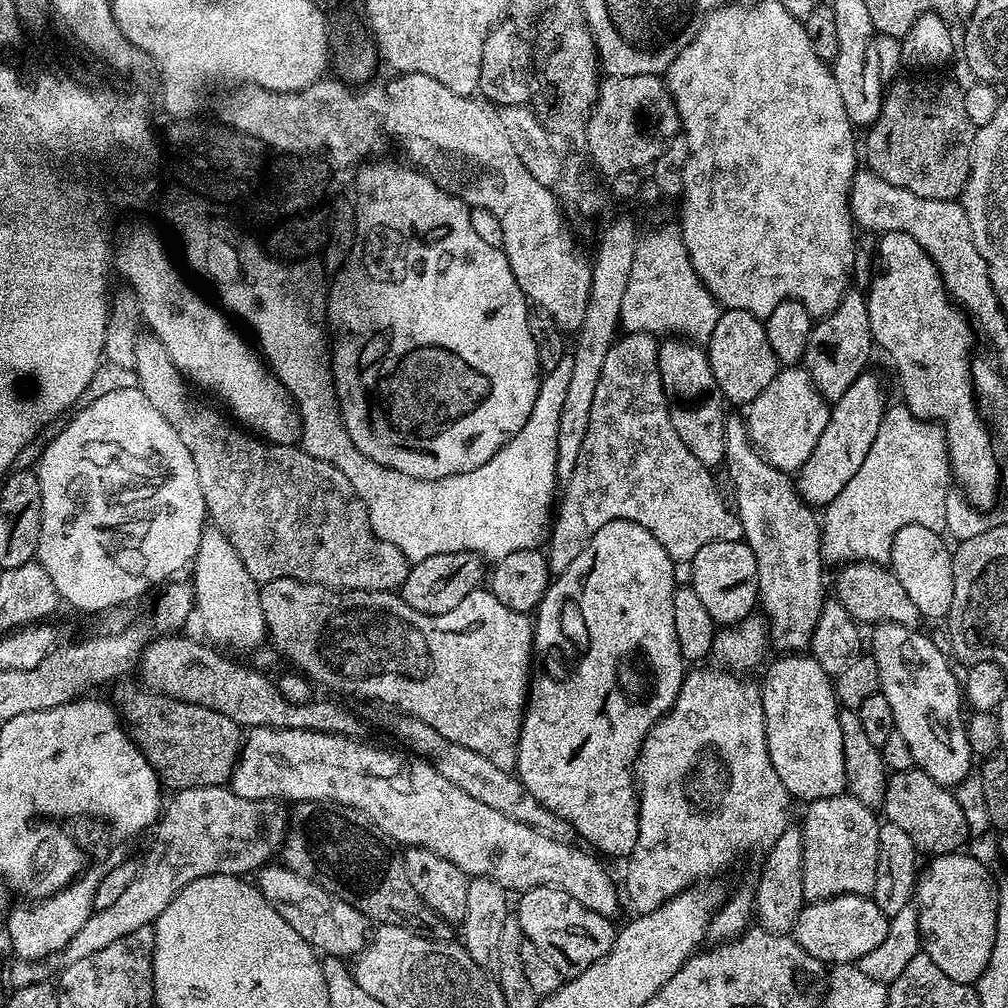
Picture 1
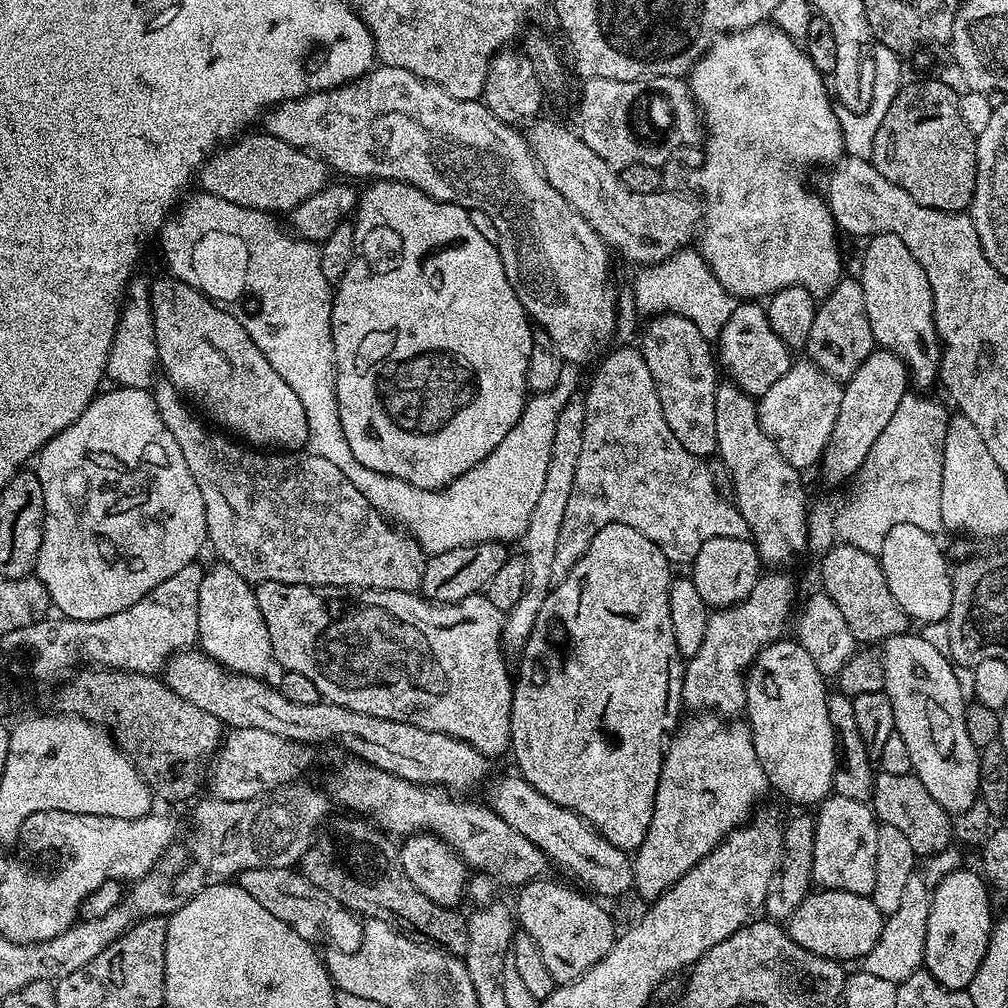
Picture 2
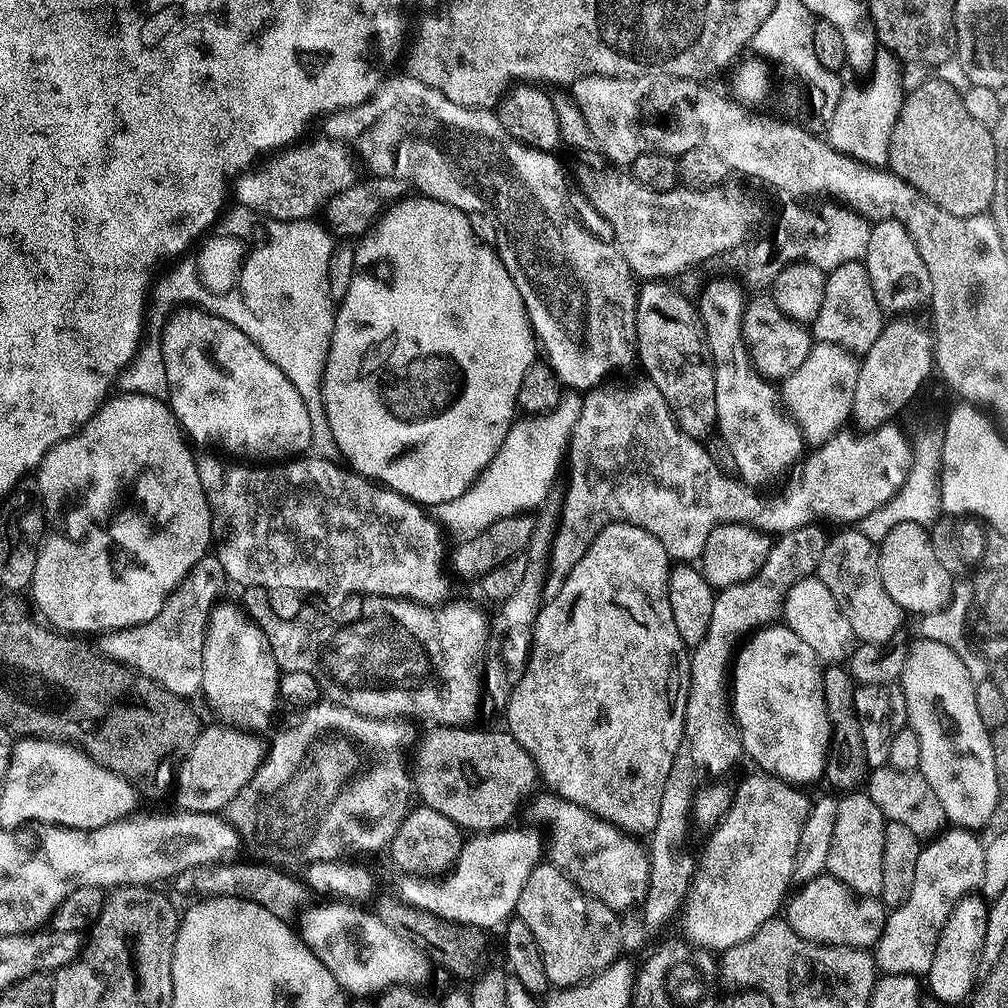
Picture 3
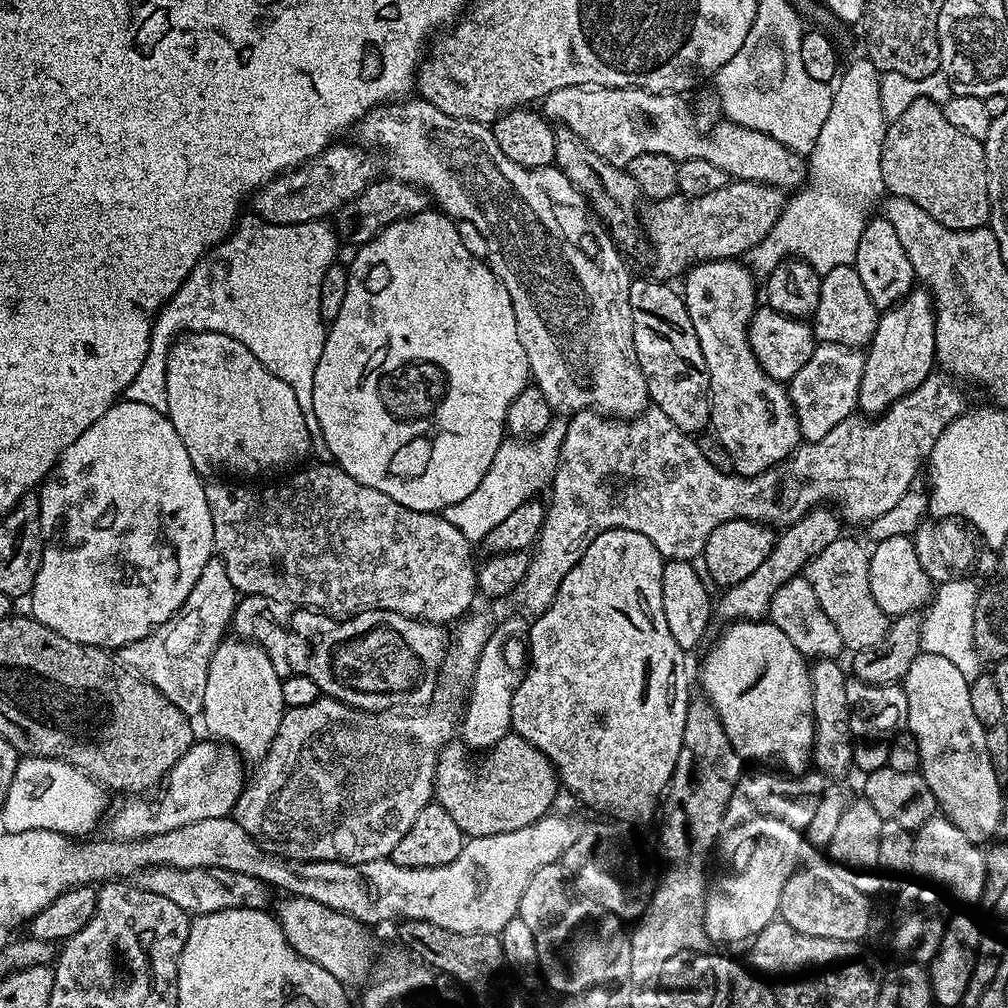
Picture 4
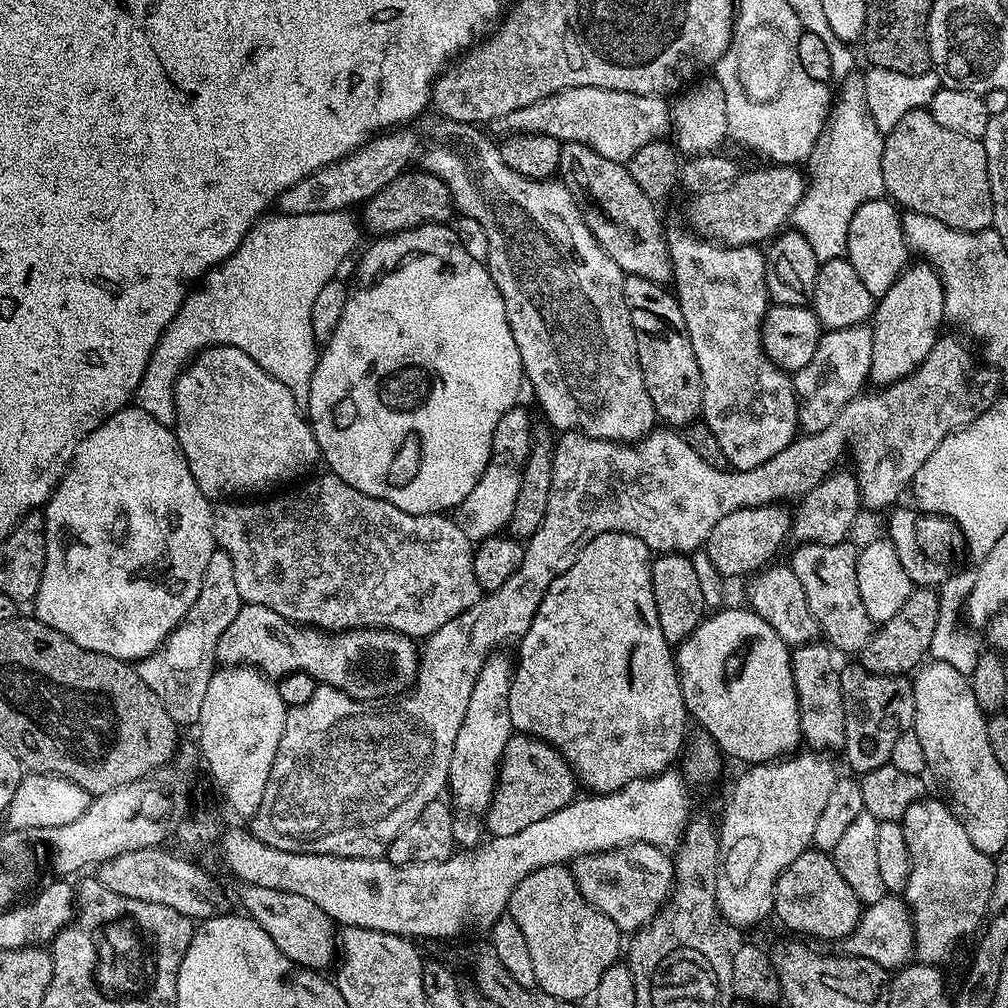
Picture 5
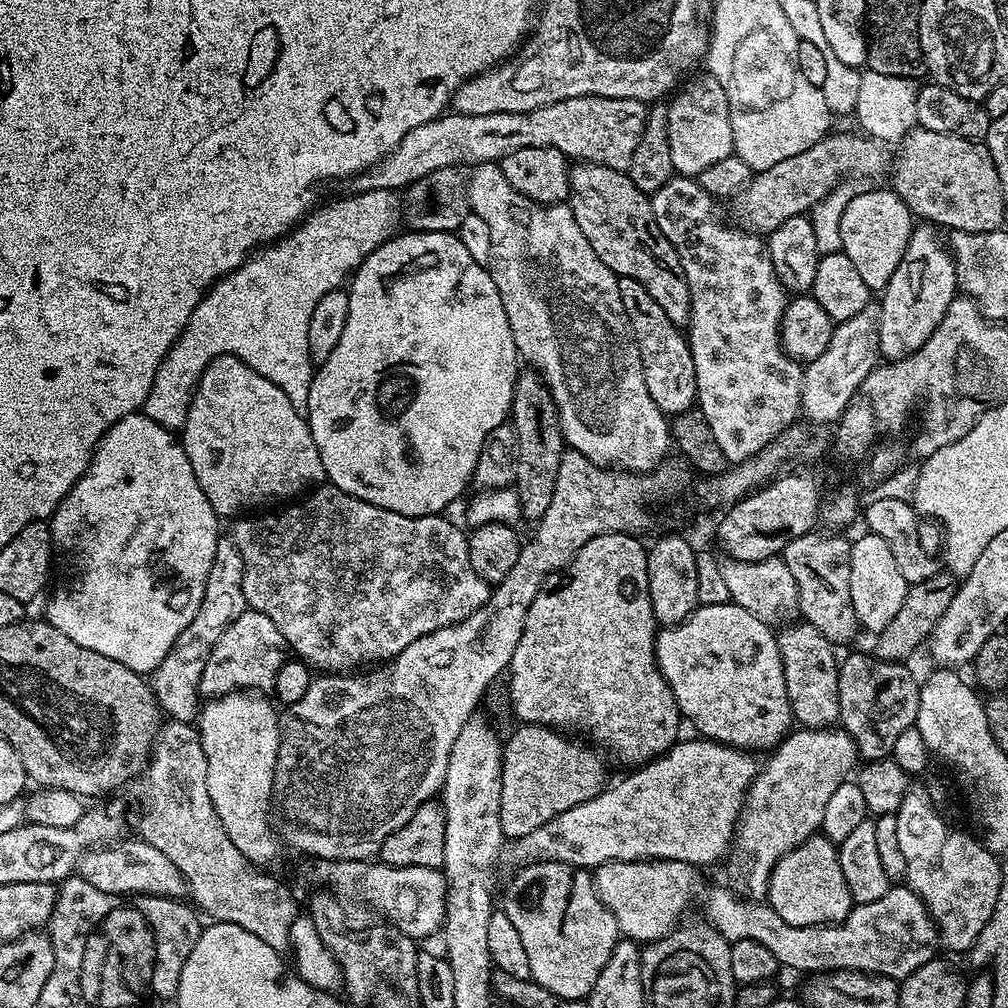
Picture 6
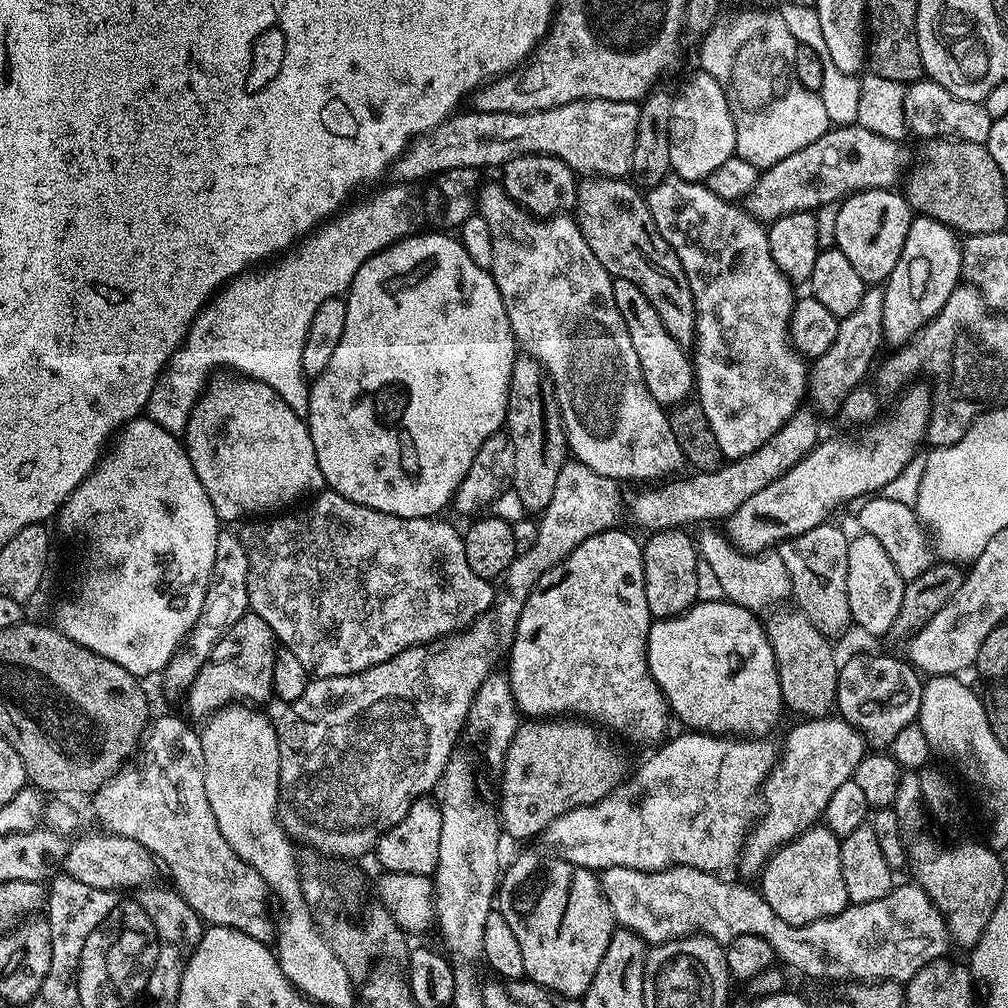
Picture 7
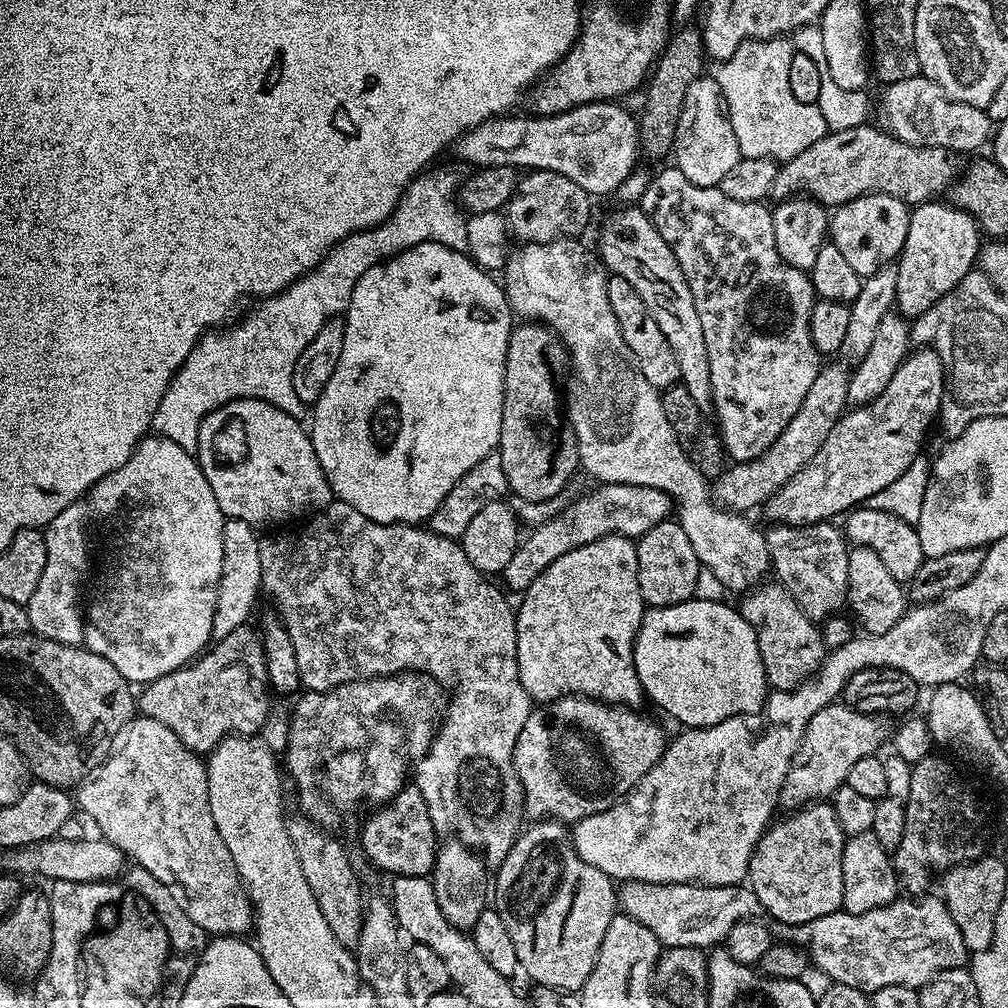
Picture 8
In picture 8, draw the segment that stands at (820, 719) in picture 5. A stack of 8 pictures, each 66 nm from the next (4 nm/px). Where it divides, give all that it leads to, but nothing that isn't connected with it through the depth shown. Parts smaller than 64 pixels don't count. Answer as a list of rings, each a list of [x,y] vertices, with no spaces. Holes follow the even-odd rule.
[[[761,582],[755,588],[743,593],[738,610],[756,629],[758,650],[762,654],[762,666],[766,670],[769,685],[775,691],[788,692],[815,677],[824,663],[826,649],[817,621],[809,620],[794,598],[779,582]]]

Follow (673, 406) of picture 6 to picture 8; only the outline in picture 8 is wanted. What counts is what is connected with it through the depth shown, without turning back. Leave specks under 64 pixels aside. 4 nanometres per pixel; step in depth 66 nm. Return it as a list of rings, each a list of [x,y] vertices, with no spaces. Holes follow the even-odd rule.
[[[609,275],[606,294],[610,294],[610,310],[614,310],[614,318],[618,318],[618,330],[622,330],[622,338],[638,370],[642,370],[642,378],[657,390],[679,384],[678,358],[674,358],[674,350],[670,350],[670,342],[666,342],[666,334],[662,334],[658,322],[654,322],[650,310],[646,310],[646,302],[638,298],[638,290],[634,290],[626,278]]]

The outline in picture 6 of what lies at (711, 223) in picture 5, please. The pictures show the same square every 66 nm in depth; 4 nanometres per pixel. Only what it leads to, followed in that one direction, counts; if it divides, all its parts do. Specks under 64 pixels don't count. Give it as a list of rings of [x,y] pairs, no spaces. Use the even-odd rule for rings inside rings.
[[[835,132],[823,136],[814,146],[810,146],[810,150],[802,150],[802,154],[785,158],[783,162],[778,162],[778,166],[770,166],[770,170],[755,173],[749,184],[731,201],[732,212],[736,215],[735,223],[757,234],[773,232],[778,230],[778,226],[782,226],[782,222],[786,222],[786,218],[811,213],[813,206],[822,202],[822,198],[835,192],[849,178],[856,178],[852,176],[880,176],[889,171],[890,152],[887,152],[889,149],[879,140],[865,134],[855,136],[852,132]]]

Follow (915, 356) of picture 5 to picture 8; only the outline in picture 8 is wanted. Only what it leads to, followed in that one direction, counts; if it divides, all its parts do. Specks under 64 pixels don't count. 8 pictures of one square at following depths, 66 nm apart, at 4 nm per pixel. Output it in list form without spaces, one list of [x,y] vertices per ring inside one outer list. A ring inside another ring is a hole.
[[[945,202],[917,204],[908,217],[908,233],[898,259],[895,261],[898,274],[895,307],[901,316],[921,316],[934,302],[954,290],[968,272],[973,271],[982,247],[979,224],[968,212]]]

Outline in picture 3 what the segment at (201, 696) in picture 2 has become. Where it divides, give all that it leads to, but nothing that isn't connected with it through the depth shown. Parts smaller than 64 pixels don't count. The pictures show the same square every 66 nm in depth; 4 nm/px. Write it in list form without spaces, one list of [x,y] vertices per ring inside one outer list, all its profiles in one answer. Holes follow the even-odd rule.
[[[436,726],[420,740],[416,748],[416,761],[410,764],[410,775],[415,795],[425,808],[433,808],[454,821],[461,830],[474,828],[484,834],[500,830],[509,823],[520,799],[529,795],[532,783],[537,783],[536,764],[507,730],[500,732],[475,732],[472,726]]]

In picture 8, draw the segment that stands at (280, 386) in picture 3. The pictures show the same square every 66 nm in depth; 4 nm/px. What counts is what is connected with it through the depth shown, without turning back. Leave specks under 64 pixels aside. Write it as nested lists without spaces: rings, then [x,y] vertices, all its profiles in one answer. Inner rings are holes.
[[[232,400],[214,409],[200,421],[194,455],[202,474],[206,474],[206,482],[210,482],[210,490],[214,490],[214,498],[218,498],[222,514],[230,520],[241,520],[253,526],[280,524],[291,516],[307,517],[323,512],[334,499],[326,474],[314,454],[309,429],[265,400]]]

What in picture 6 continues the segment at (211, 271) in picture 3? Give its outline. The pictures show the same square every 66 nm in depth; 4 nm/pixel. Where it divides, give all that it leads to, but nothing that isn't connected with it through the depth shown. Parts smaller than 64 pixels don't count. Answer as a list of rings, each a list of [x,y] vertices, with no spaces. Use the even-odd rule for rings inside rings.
[[[374,189],[357,191],[353,195],[334,201],[329,208],[309,211],[287,236],[253,252],[230,275],[223,276],[204,293],[182,334],[166,358],[162,358],[154,374],[150,394],[146,394],[142,409],[145,416],[163,428],[183,429],[196,383],[200,381],[205,366],[219,356],[237,356],[255,372],[270,378],[270,382],[290,398],[294,410],[307,413],[314,366],[308,357],[306,330],[310,330],[310,314],[314,314],[314,306],[318,306],[322,294],[337,291],[371,252],[378,250],[378,246],[392,239],[402,228],[402,196],[399,191]]]

